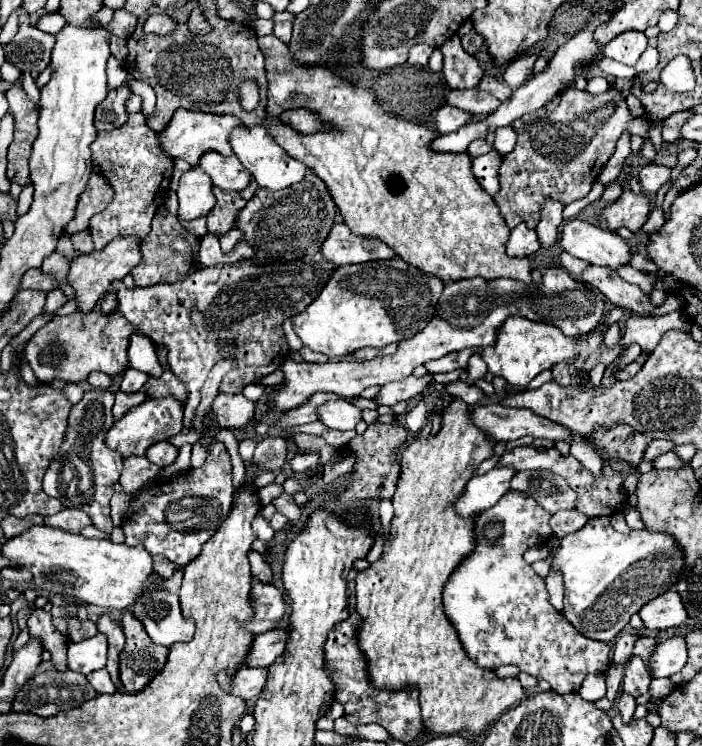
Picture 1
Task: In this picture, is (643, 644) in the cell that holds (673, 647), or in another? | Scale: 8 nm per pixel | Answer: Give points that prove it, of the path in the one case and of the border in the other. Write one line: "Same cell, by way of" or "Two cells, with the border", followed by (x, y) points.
Two cells, with the border (651, 673), (650, 660), (652, 659), (652, 656), (655, 654), (659, 642)

